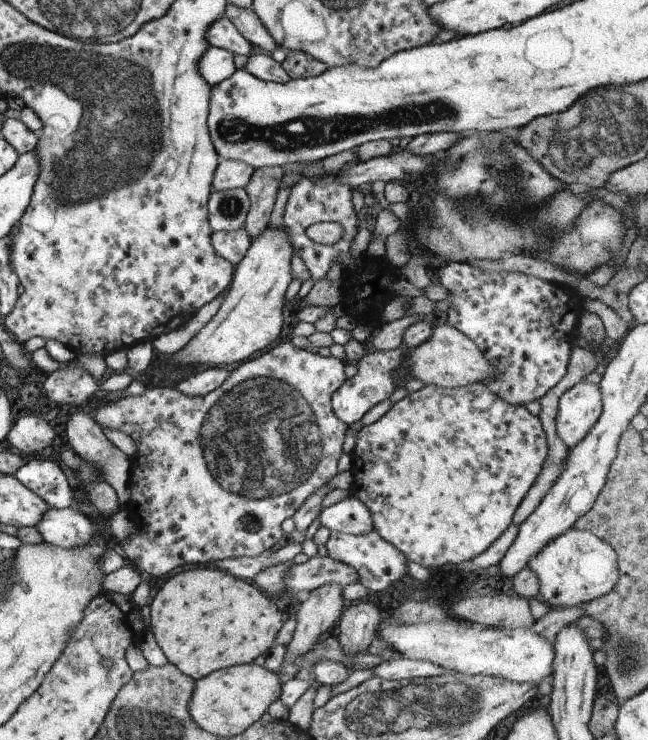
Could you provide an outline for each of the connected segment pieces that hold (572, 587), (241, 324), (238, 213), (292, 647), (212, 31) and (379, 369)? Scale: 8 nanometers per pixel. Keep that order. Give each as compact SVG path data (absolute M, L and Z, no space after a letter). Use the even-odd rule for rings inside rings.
M570 528L528 561L527 567L538 576L539 592L552 609L582 607L584 603L608 594L619 578L619 565L614 548L585 529Z
M286 226L274 230L267 228L254 238L250 248L246 251L246 256L235 266L232 282L228 289L228 294L222 302L222 306L214 317L194 336L183 348L174 354L169 355L165 361L165 368L178 366L228 366L228 364L238 364L246 358L252 358L256 352L262 352L272 347L278 340L280 330L282 330L282 308L286 303L286 291L291 282L291 261L294 256L294 248L288 240Z
M245 188L211 192L208 199L210 228L222 232L243 228L250 205L250 198Z
M332 582L310 591L301 598L301 603L297 606L296 616L294 616L296 619L294 638L286 647L287 651L284 655L282 668L277 672L282 683L292 680L296 674L298 674L298 671L301 668L296 664L296 660L300 660L306 652L310 652L310 650L312 650L312 646L314 646L314 644L318 644L318 640L320 640L318 636L326 634L326 632L334 626L334 622L337 622L341 617L343 610L348 604L346 598L342 596L342 590L344 590L344 588L340 586L340 584Z
M225 15L210 25L210 28L206 30L205 37L210 47L230 50L234 54L250 55L252 52L250 42L238 32L238 28Z
M404 346L396 350L376 350L376 352L364 353L364 356L355 362L356 375L347 378L346 382L332 394L332 410L340 418L340 421L346 422L348 426L356 421L360 421L362 416L372 409L373 406L390 398L396 387L396 370L402 366L406 359L407 350Z

